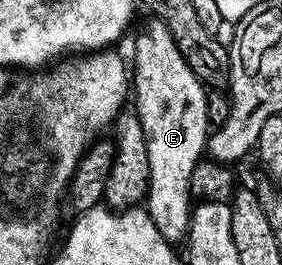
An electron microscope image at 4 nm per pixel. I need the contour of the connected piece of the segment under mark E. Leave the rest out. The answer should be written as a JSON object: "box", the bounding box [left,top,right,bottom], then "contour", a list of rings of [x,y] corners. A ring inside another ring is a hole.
{"box":[130,22,208,241],"contour":[[[151,22],[145,25],[144,32],[136,39],[136,71],[134,67],[130,83],[134,95],[136,91],[134,110],[142,121],[150,163],[146,210],[158,233],[164,239],[177,241],[183,240],[190,230],[194,203],[190,173],[194,173],[208,146],[208,91],[191,71],[166,23]]]}

